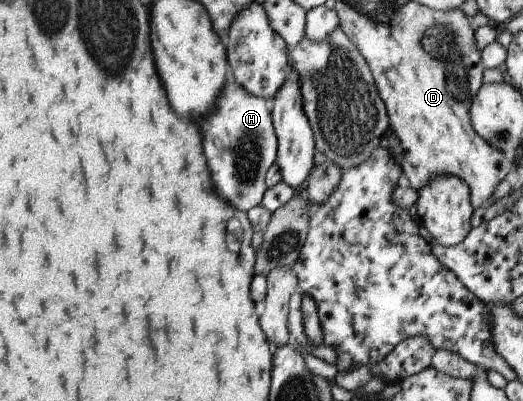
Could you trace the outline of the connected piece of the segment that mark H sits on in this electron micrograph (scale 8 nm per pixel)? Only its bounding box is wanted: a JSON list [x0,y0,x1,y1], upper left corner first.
[201,79,278,211]

